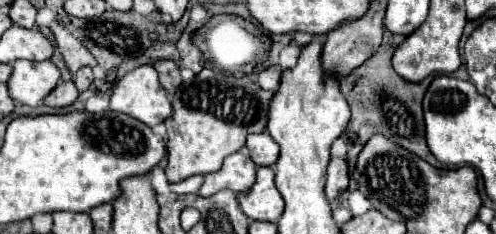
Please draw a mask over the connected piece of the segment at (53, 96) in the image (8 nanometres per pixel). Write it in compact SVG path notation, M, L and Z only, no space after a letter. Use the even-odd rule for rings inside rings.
M60 82L54 92L50 92L46 98L44 98L44 104L46 106L52 106L52 108L66 108L70 104L74 104L78 98L78 90L74 86L74 82Z

